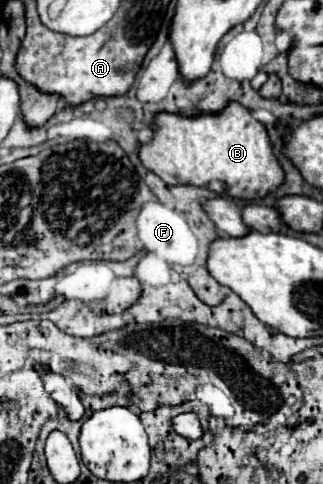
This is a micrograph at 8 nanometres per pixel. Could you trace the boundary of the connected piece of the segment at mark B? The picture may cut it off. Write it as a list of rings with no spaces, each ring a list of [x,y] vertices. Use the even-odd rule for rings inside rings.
[[[229,106],[225,114],[201,114],[197,118],[185,118],[177,114],[157,114],[155,116],[155,134],[149,144],[141,144],[139,148],[139,158],[145,168],[155,172],[165,184],[171,186],[201,186],[209,188],[215,194],[229,192],[233,198],[243,198],[243,200],[261,200],[269,192],[273,192],[277,186],[285,182],[285,172],[273,154],[273,144],[267,134],[267,128],[251,116],[245,106]],[[215,182],[223,182],[227,188],[217,190]]]

